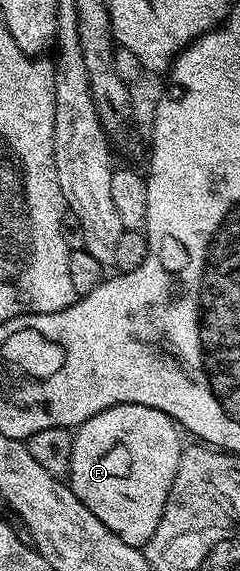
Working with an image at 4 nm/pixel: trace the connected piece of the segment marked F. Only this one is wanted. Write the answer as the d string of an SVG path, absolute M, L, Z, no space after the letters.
M120 404L92 416L73 435L70 489L124 544L145 547L176 480L184 445L178 423L144 404Z

